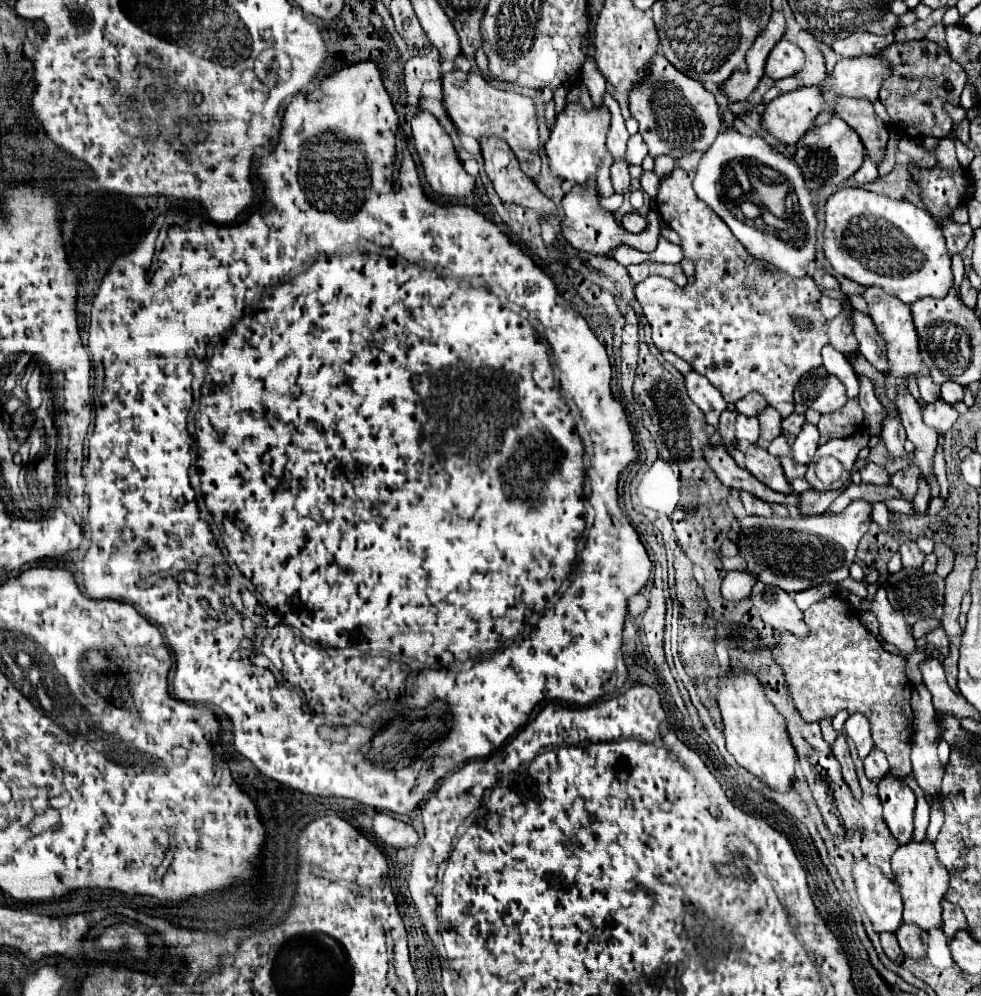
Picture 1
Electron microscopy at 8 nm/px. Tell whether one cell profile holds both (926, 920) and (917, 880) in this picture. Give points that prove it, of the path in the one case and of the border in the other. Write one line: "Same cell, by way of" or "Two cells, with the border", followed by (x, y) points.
Same cell, by way of (914, 900)

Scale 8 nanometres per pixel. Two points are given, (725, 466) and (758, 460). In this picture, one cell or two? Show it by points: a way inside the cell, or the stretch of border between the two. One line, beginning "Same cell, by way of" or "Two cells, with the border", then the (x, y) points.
Two cells, with the border (745, 468), (761, 483), (773, 489), (773, 491), (784, 494), (792, 492)

